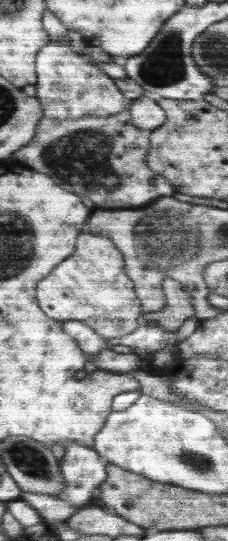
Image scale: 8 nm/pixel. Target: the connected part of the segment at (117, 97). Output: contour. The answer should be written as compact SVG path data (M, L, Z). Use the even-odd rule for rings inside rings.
M49 40L36 54L35 72L37 81L36 98L42 104L42 119L50 118L54 122L82 116L114 116L122 110L129 110L129 101L118 88L116 80L106 76L96 64L84 62L72 48L66 54L66 40Z

